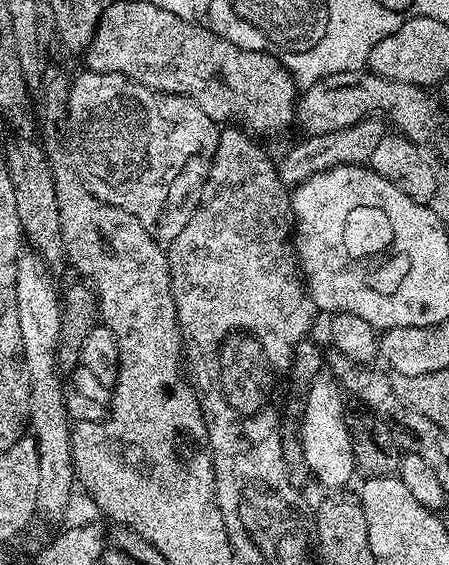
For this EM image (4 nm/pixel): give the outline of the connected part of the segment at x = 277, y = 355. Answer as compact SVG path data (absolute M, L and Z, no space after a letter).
M237 127L220 130L217 150L191 223L167 245L171 291L237 293L241 295L237 301L255 303L255 309L265 315L255 317L261 325L257 327L256 339L273 371L289 371L294 368L297 345L310 336L313 316L318 316L319 310L309 298L299 268L290 194L281 184L275 161L252 139Z

